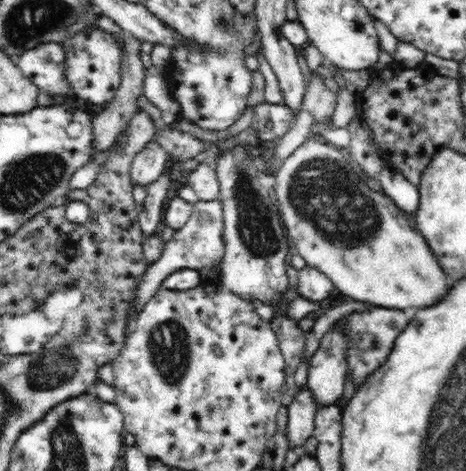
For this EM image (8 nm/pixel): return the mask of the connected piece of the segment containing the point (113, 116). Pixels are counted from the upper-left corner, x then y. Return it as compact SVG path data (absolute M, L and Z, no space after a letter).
M126 36L124 42L122 42L121 84L116 89L115 97L105 104L105 109L91 120L92 135L94 135L94 140L92 140L92 147L94 147L93 158L96 152L102 154L103 150L112 148L118 134L128 128L129 122L136 112L136 100L143 95L143 80L146 72L146 68L140 61L140 45L141 41L135 36Z

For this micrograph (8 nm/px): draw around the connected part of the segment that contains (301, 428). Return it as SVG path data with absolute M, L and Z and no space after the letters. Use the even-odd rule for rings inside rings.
M308 387L296 392L293 402L287 406L287 439L289 448L300 450L306 439L313 436L315 414L318 405Z

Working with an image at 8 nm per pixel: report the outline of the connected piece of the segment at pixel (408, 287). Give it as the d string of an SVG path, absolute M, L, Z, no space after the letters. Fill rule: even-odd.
M315 138L305 140L275 172L276 205L290 245L308 265L316 267L352 300L374 306L406 310L440 302L450 288L425 238L408 223L408 215L384 192L374 191L359 177L346 151Z

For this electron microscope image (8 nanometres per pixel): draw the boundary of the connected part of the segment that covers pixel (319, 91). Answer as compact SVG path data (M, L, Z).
M312 73L308 78L308 84L304 93L302 102L302 108L306 109L314 117L316 123L329 123L332 113L334 112L337 103L337 94L330 91L324 80L318 75L318 73Z

